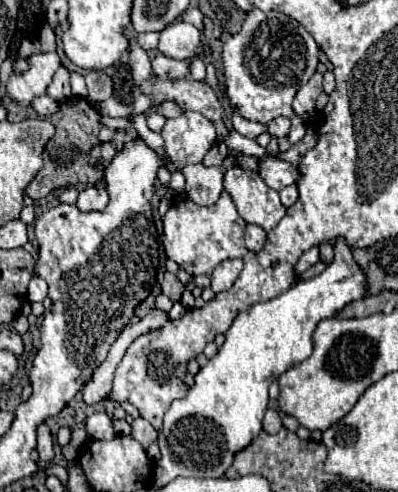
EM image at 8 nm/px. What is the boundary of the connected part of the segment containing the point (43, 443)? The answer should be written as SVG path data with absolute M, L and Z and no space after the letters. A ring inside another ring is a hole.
M42 422L42 424L38 424L38 430L36 430L36 434L38 434L38 454L40 454L40 460L42 462L50 462L52 460L52 456L54 456L54 450L52 450L52 438L48 438L48 426Z

